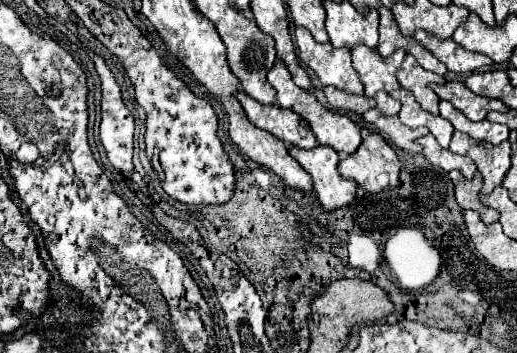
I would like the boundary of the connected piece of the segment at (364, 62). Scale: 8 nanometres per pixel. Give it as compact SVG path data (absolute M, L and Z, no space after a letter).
M362 44L352 48L352 64L360 74L360 80L364 84L364 94L368 98L372 98L380 90L394 92L400 88L396 72L402 68L404 56L406 56L404 50L396 50L388 58L382 58L376 50L364 48Z

